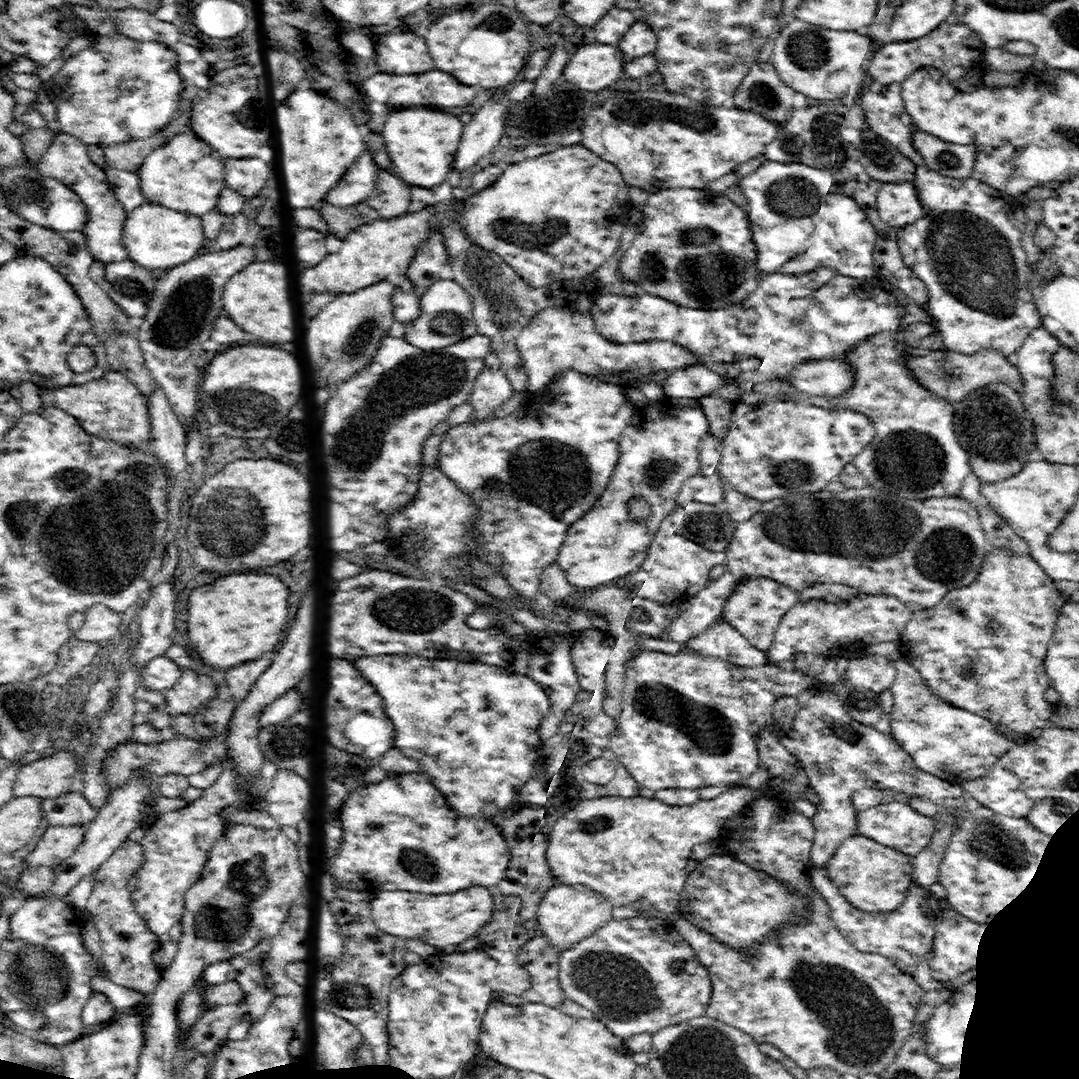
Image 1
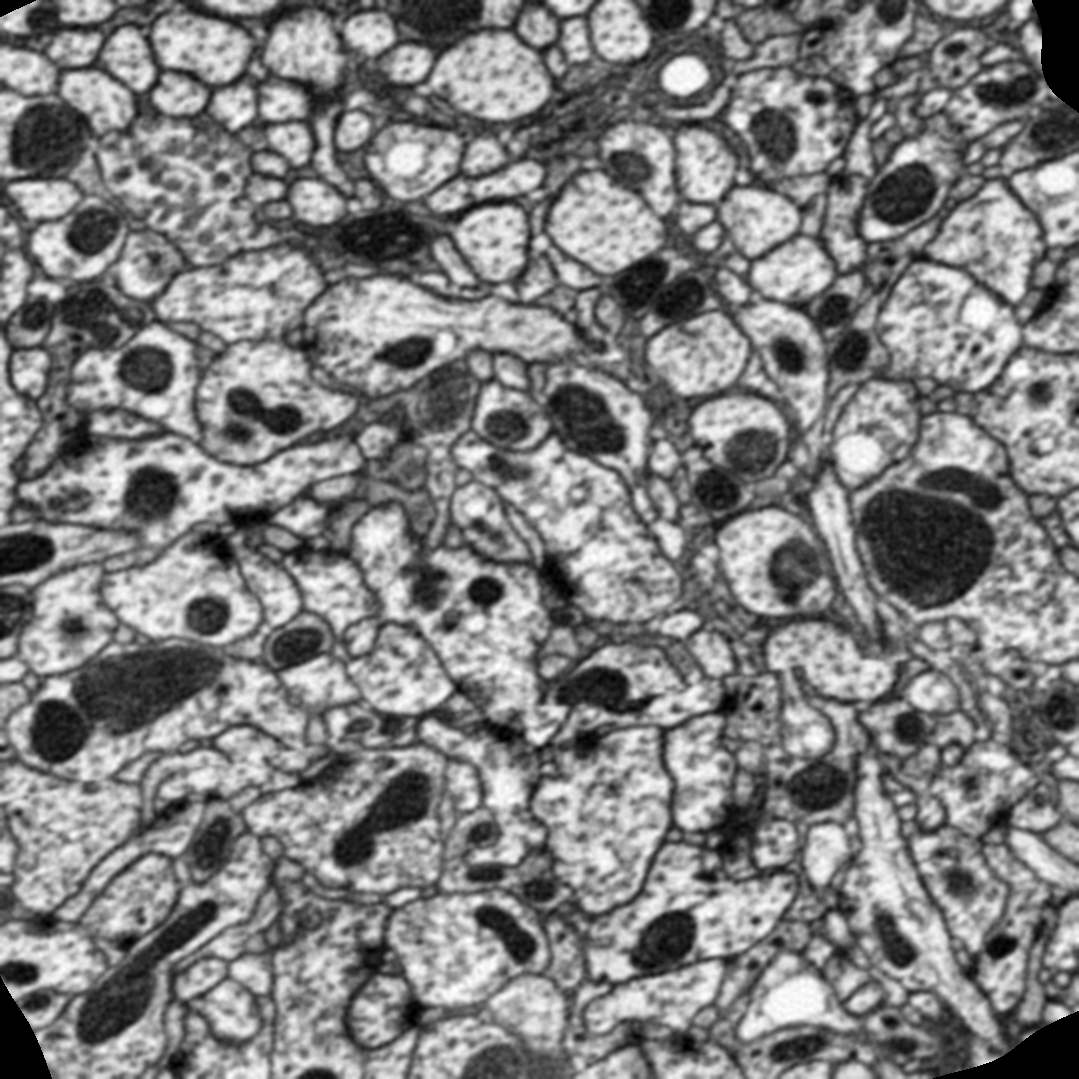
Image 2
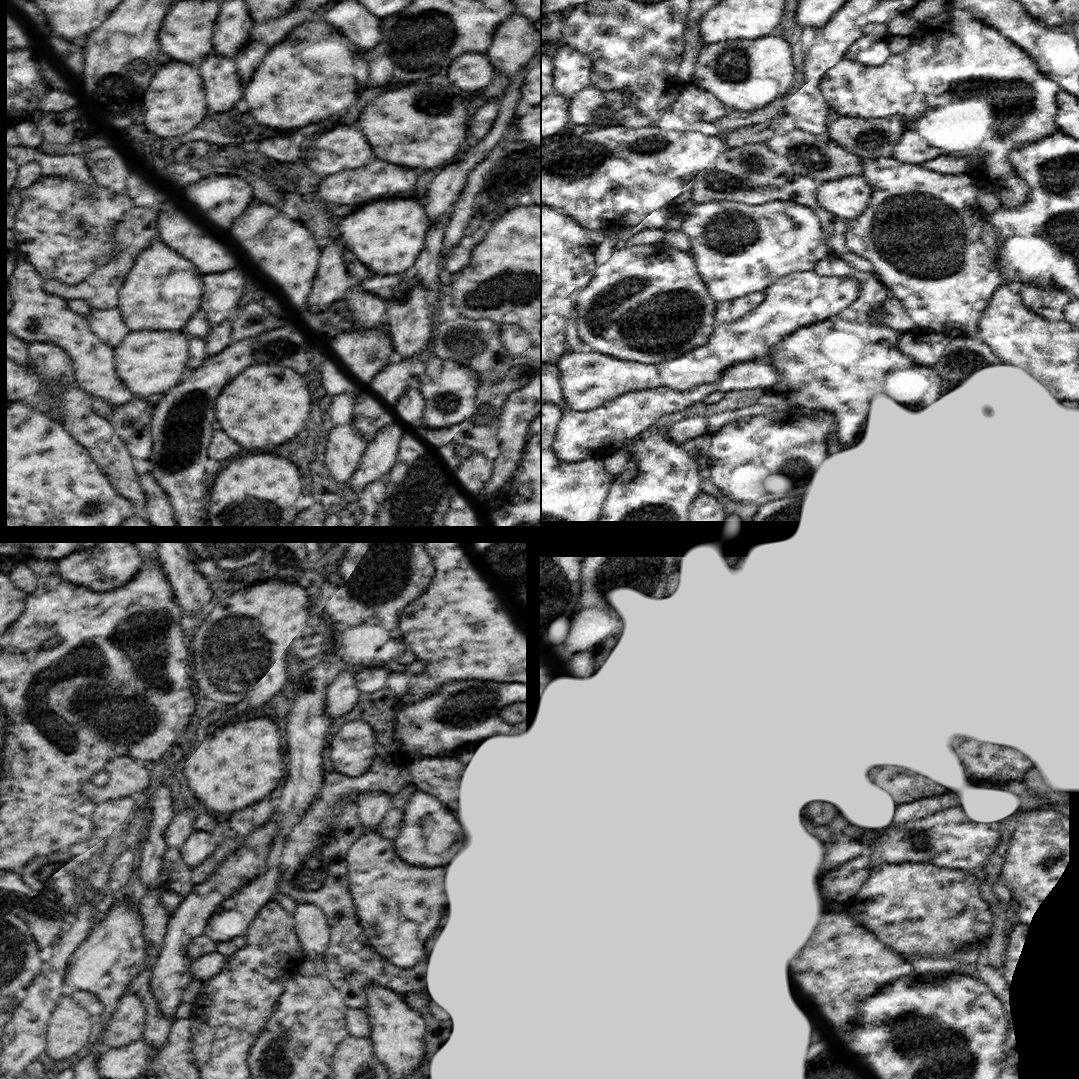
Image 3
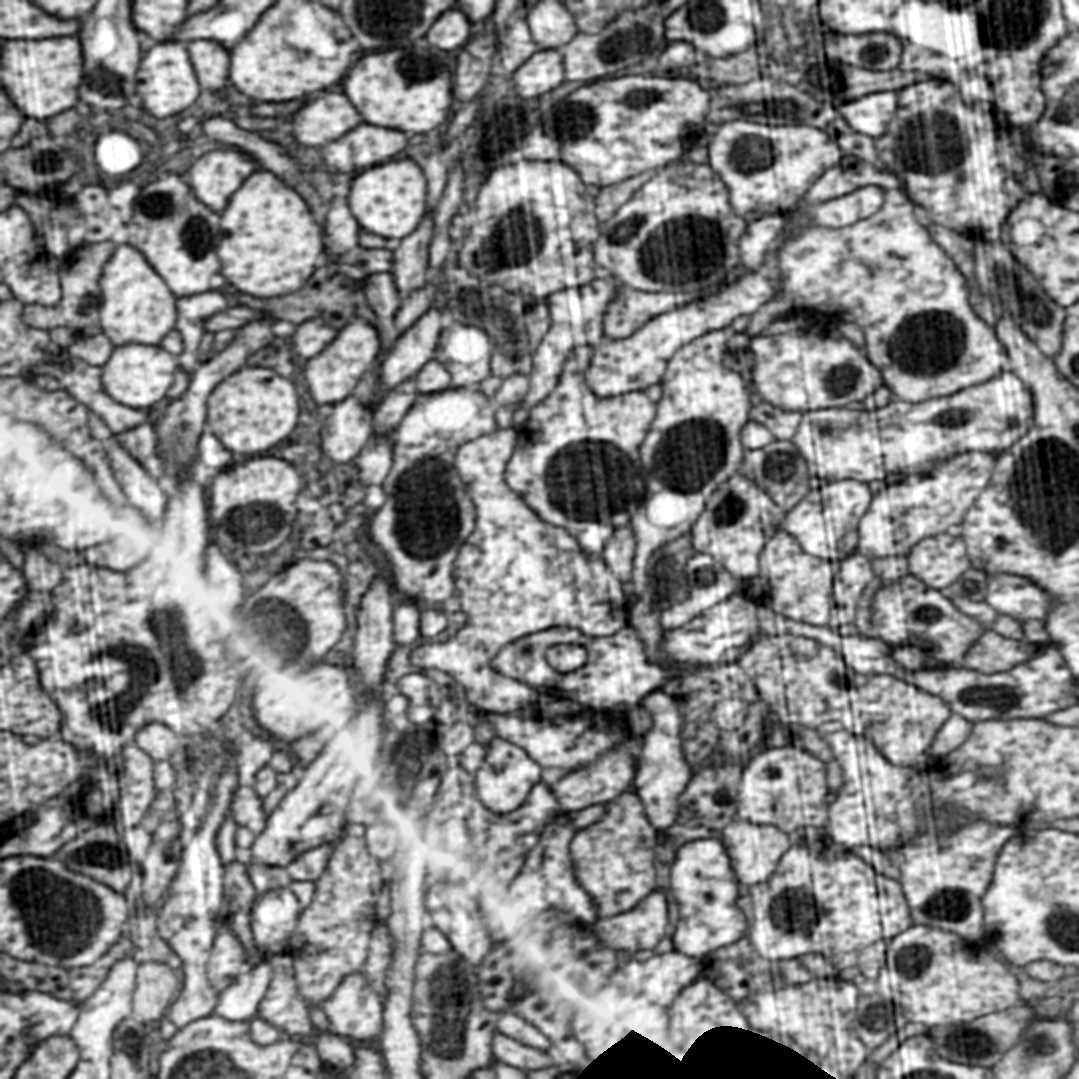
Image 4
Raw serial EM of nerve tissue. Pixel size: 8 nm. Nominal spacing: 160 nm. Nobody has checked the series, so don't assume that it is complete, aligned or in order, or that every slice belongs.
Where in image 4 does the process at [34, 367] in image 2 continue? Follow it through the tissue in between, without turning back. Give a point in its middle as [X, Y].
[869, 115]

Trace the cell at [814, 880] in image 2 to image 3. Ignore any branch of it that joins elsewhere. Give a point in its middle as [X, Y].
[312, 929]

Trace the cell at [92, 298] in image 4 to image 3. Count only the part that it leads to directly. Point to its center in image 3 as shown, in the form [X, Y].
[134, 231]

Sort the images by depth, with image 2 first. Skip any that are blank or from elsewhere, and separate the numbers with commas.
2, 1, 3, 4

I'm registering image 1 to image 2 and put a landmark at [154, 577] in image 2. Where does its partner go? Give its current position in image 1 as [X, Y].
[818, 426]

